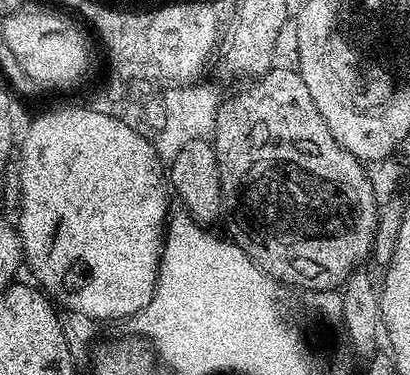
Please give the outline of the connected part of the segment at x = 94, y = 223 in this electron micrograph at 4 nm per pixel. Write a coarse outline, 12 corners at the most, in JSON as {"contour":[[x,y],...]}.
{"contour":[[54,107],[22,147],[33,282],[86,321],[158,280],[166,187],[129,122]]}

